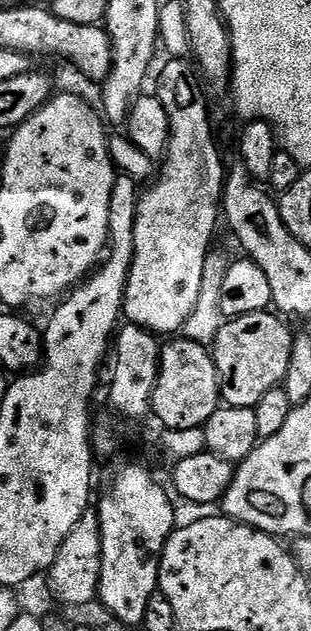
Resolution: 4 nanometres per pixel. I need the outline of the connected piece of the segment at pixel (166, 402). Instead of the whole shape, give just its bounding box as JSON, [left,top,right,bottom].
[150,337,222,431]

